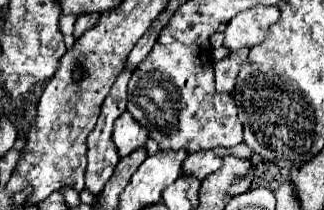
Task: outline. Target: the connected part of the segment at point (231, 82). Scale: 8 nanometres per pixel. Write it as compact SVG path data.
M247 49L231 53L223 61L215 63L215 67L213 67L215 69L215 89L219 93L233 93L237 75L239 75L239 69L243 63L247 63Z

